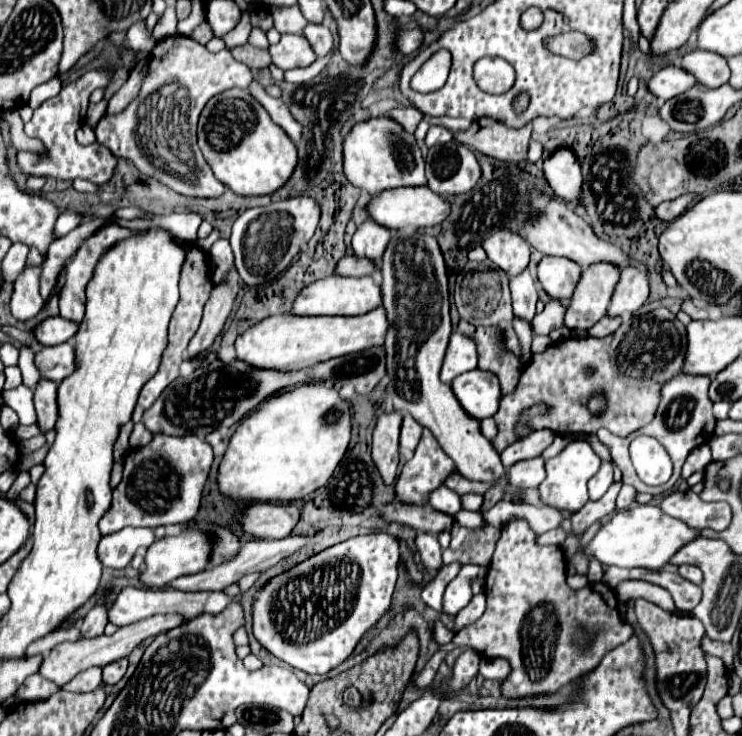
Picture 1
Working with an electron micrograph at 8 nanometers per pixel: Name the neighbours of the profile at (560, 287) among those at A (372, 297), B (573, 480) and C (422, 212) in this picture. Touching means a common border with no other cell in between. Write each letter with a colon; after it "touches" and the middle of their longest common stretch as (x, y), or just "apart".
A: apart
B: apart
C: apart

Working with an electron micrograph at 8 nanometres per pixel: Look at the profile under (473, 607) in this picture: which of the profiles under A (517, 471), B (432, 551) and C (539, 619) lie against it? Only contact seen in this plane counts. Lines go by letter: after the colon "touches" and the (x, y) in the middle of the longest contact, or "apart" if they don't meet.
A: apart
B: apart
C: touches (479, 617)

